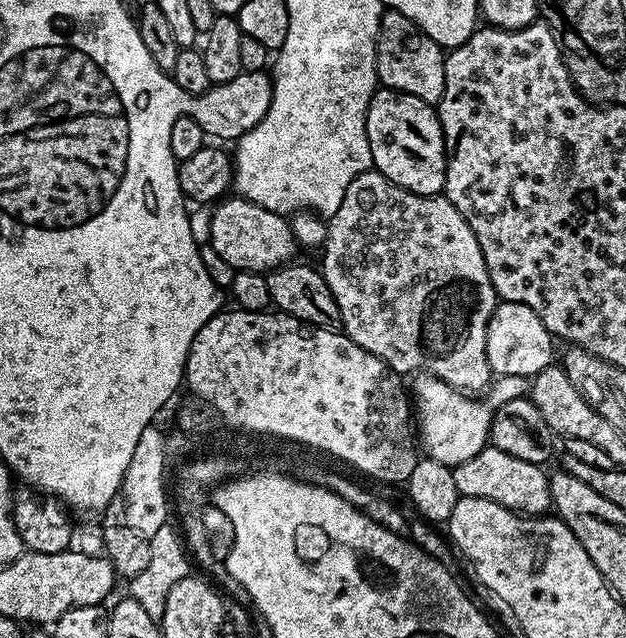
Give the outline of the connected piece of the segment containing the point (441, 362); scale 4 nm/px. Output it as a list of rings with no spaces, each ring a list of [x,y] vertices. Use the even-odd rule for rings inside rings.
[[[376,171],[361,173],[355,179],[351,179],[351,183],[347,187],[347,195],[343,199],[343,203],[339,203],[339,211],[335,211],[335,215],[328,218],[323,242],[324,249],[325,254],[321,257],[319,268],[325,277],[327,287],[331,287],[331,295],[335,295],[335,303],[339,303],[340,324],[353,342],[383,359],[393,370],[402,375],[408,375],[411,371],[426,373],[439,378],[461,392],[473,395],[488,385],[489,379],[493,377],[493,372],[490,364],[487,363],[487,323],[490,322],[490,315],[493,314],[494,307],[499,303],[499,298],[491,283],[490,275],[487,274],[483,251],[479,247],[471,227],[465,222],[463,215],[459,215],[459,211],[455,211],[455,207],[445,196],[424,197],[391,183],[382,173]]]

